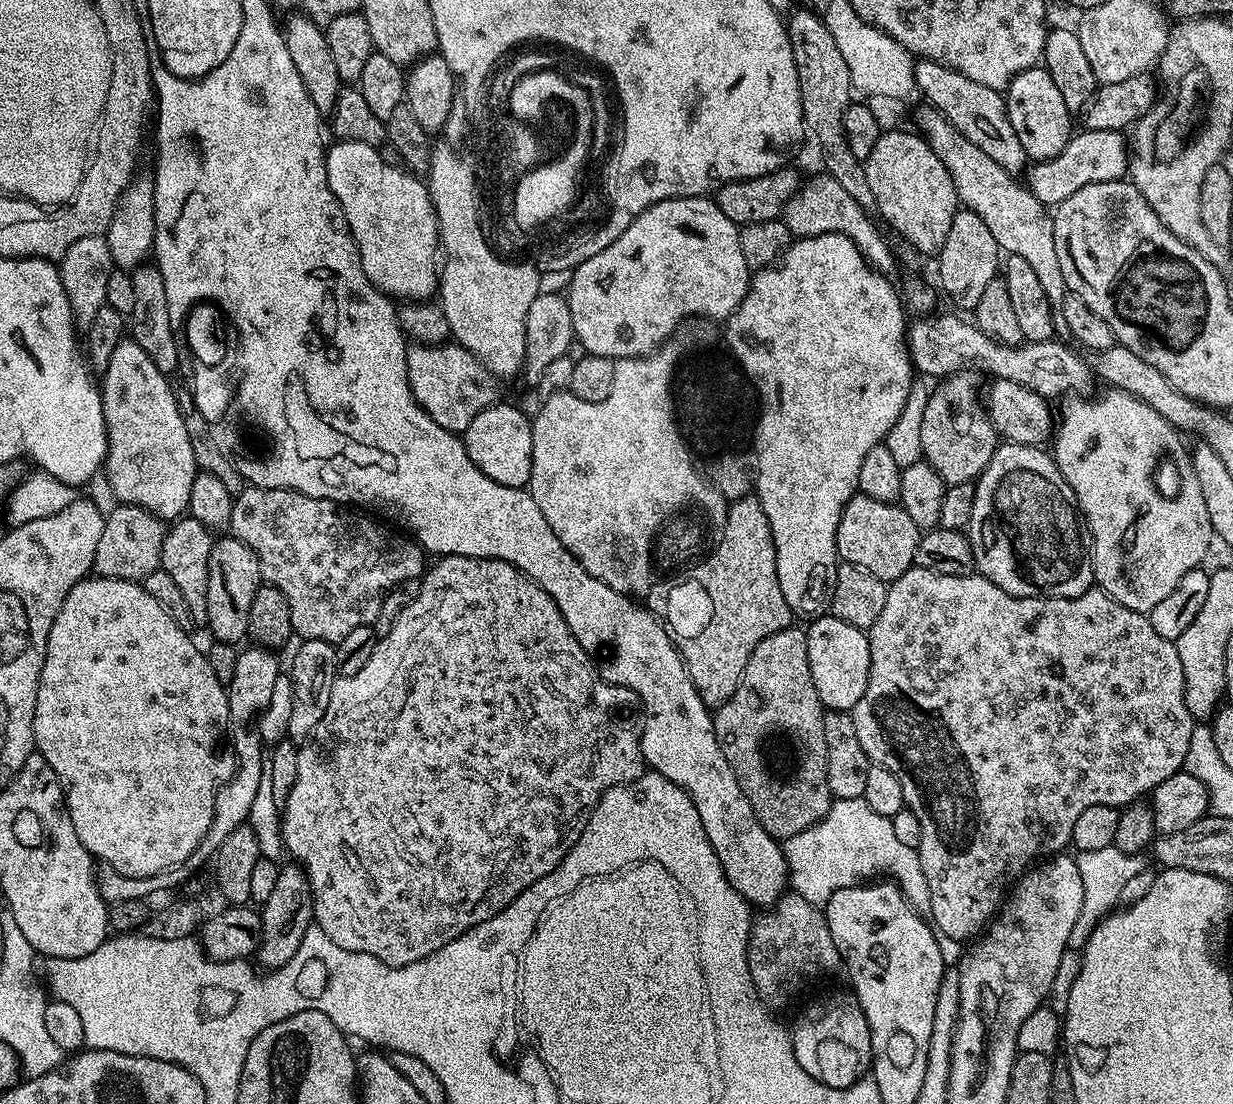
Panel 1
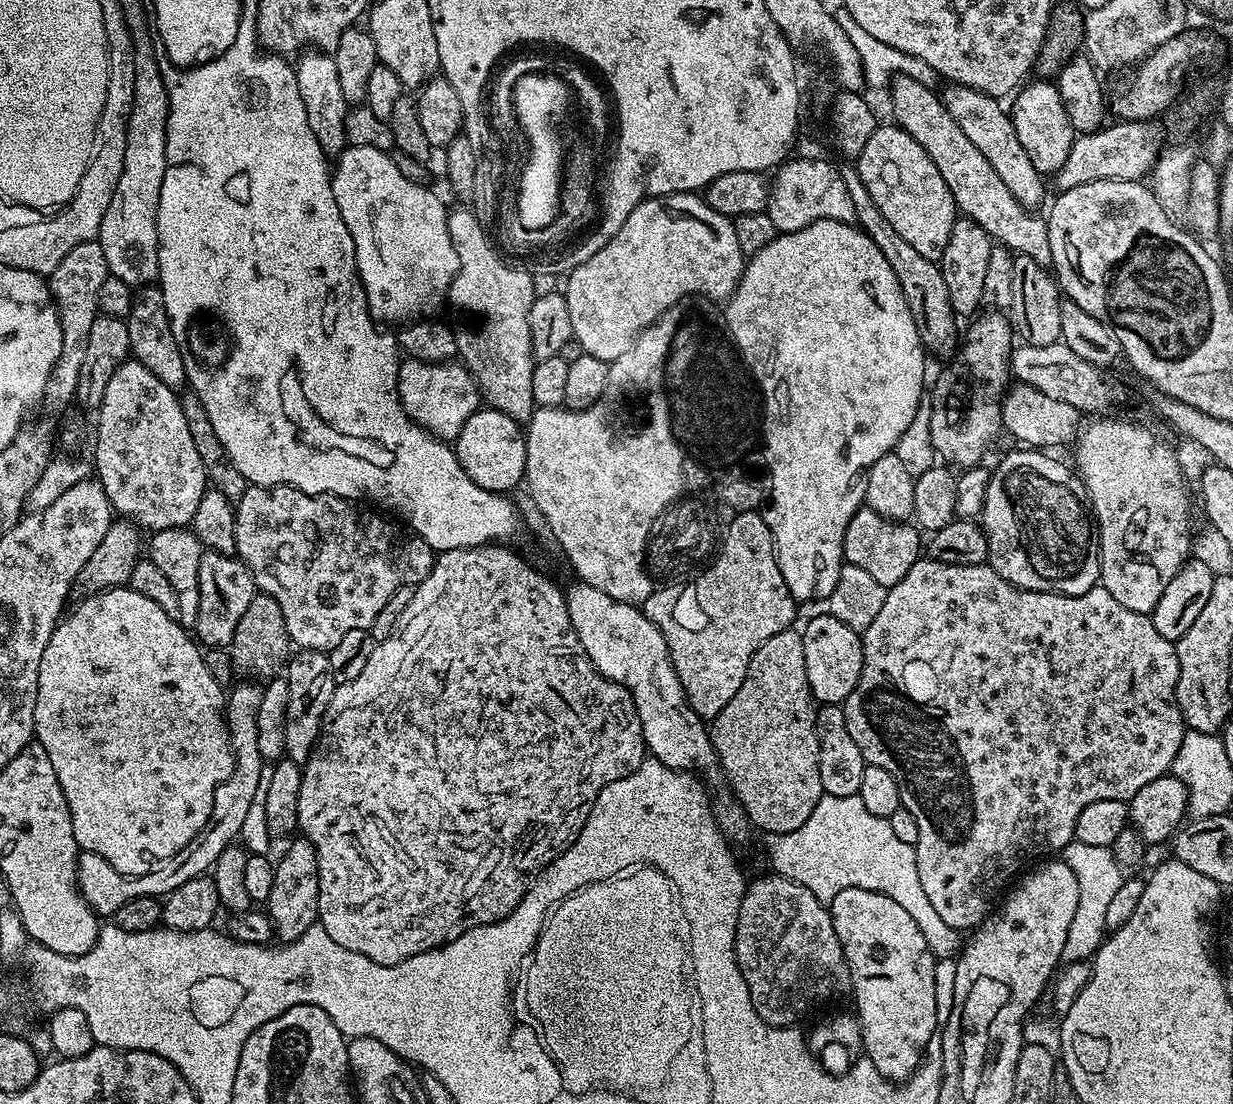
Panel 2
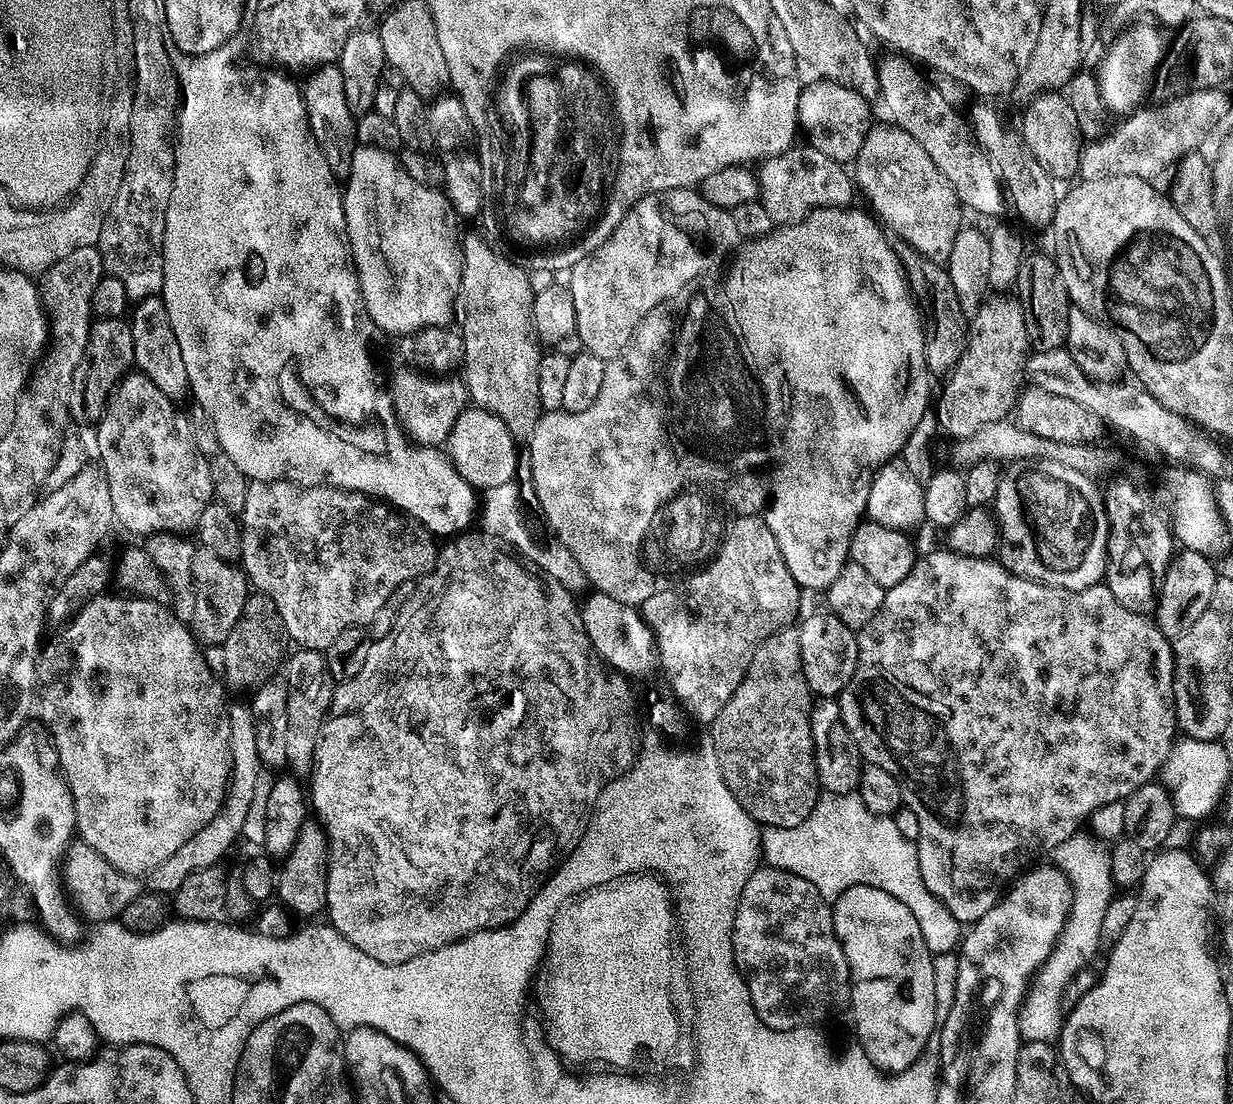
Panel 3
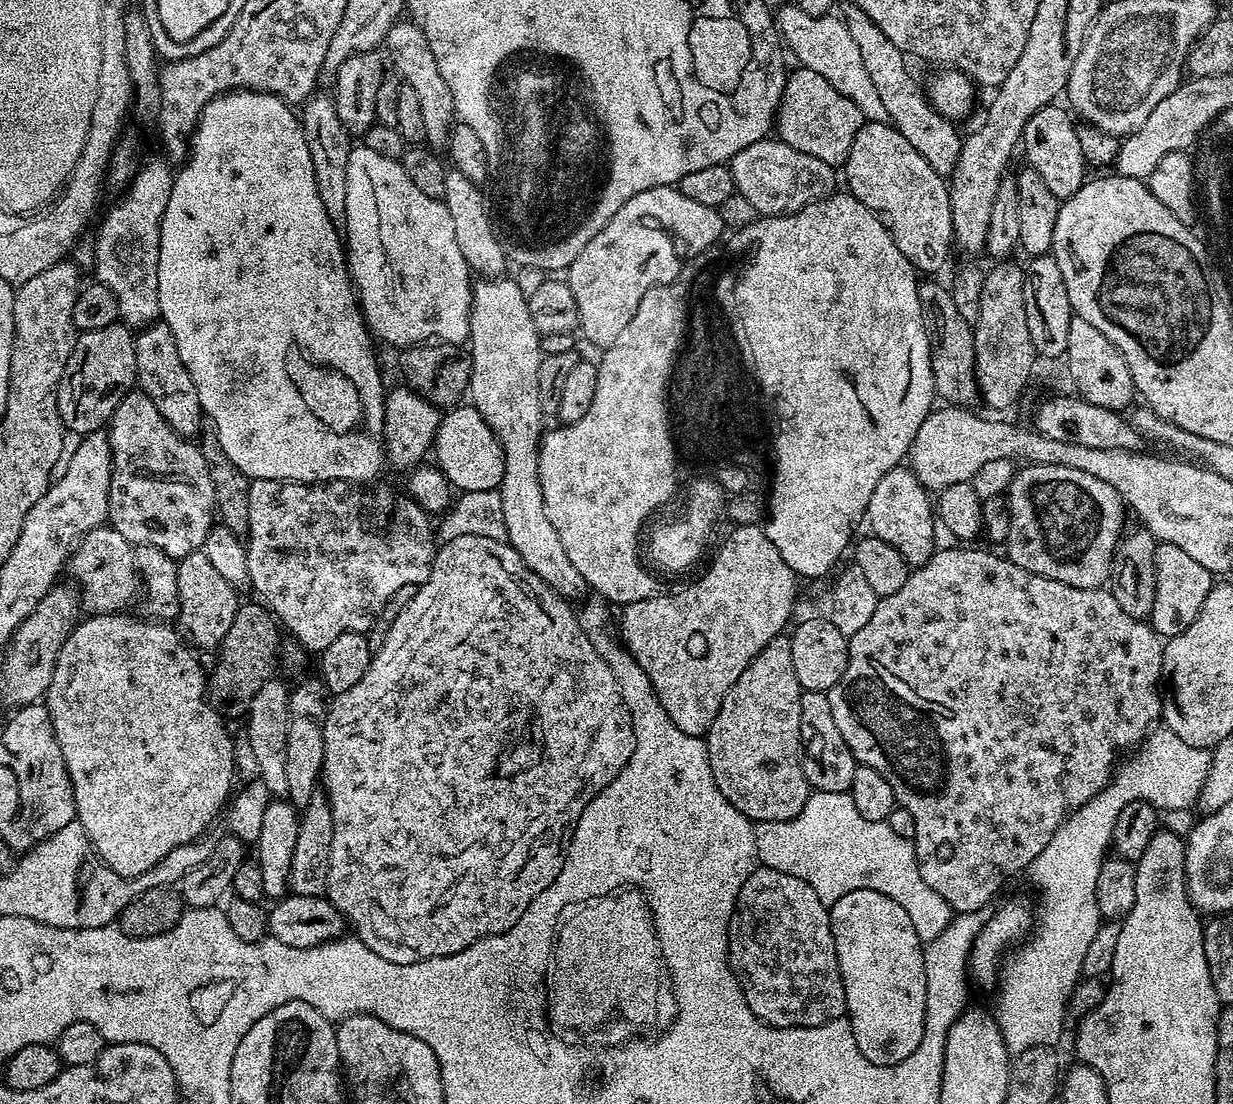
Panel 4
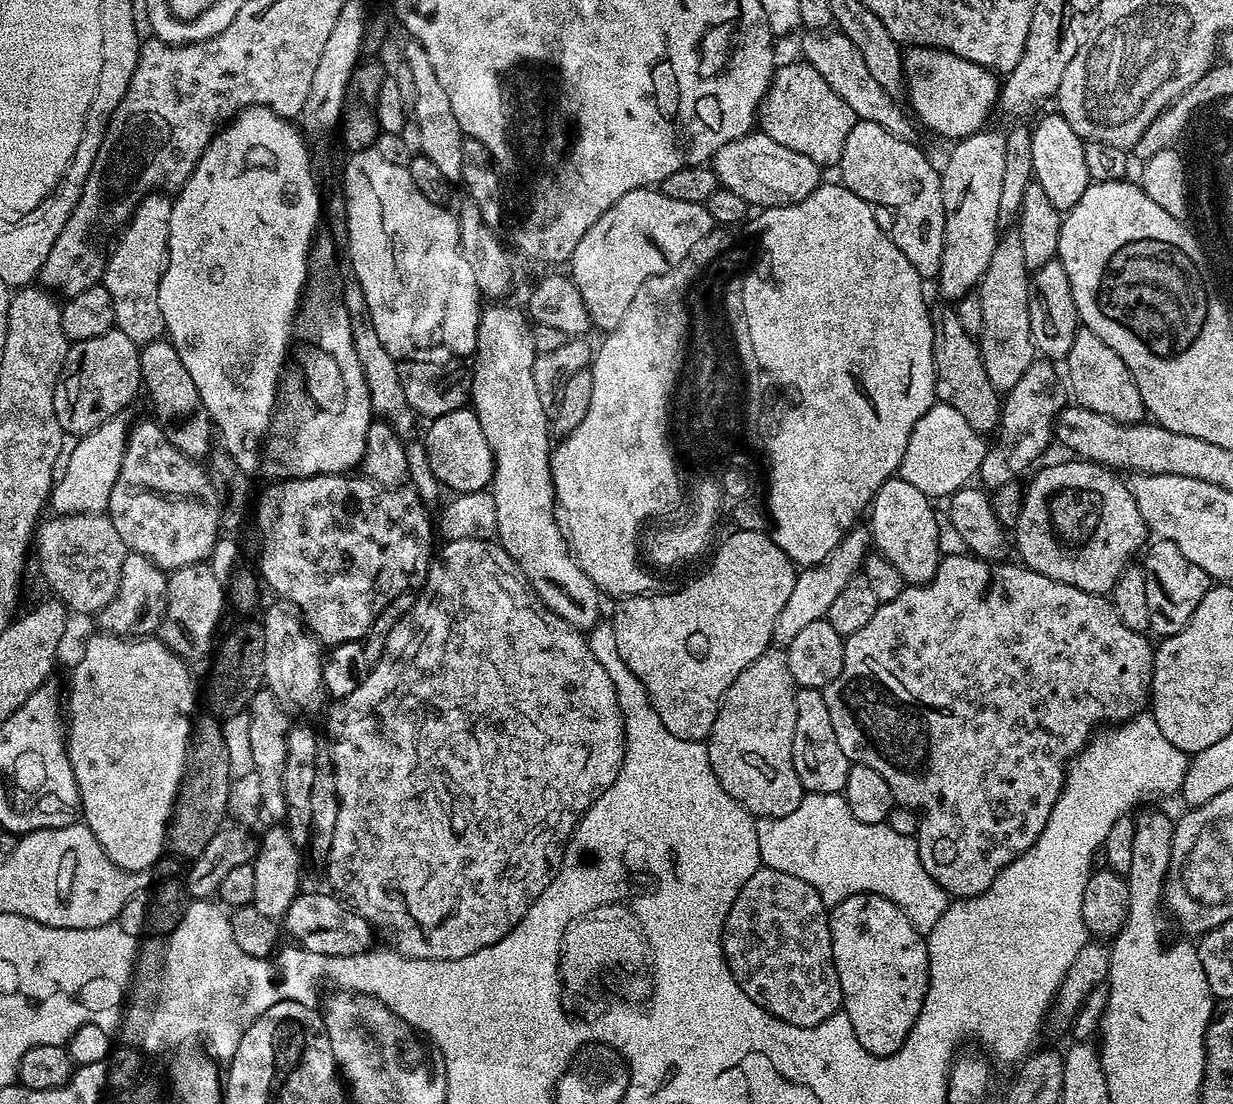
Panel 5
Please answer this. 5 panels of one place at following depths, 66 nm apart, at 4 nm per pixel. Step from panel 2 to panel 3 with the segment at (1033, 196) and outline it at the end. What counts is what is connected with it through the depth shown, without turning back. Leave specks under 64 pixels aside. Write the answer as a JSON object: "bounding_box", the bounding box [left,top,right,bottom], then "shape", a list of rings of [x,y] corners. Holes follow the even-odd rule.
{"bounding_box":[970,102,1058,229],"shape":[[[980,102],[972,112],[972,120],[970,116],[970,127],[976,143],[983,149],[990,166],[1000,177],[1007,203],[1016,211],[1017,218],[1028,228],[1051,229],[1058,199],[1057,181],[1052,179],[1049,172],[1042,170],[1038,158],[1030,154],[1019,131],[1008,132],[1000,122],[999,114],[988,104],[991,103]]]}

